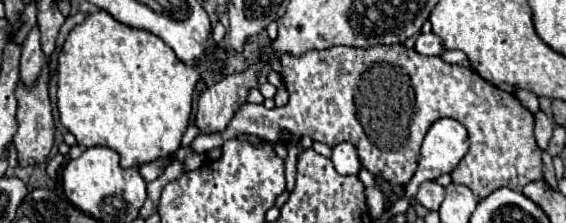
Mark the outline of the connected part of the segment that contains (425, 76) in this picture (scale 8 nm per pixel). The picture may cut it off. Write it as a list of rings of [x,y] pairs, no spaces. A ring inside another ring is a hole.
[[[379,45],[371,49],[331,47],[325,51],[309,51],[303,57],[283,55],[281,65],[285,89],[289,91],[289,103],[285,107],[265,109],[262,104],[247,102],[235,113],[225,133],[199,135],[191,143],[193,151],[207,153],[209,149],[221,147],[223,141],[239,135],[253,135],[277,143],[283,133],[291,133],[297,139],[309,137],[329,147],[349,141],[355,145],[359,159],[367,171],[371,171],[373,175],[383,175],[383,179],[391,185],[407,187],[417,171],[419,149],[427,129],[435,123],[435,119],[451,117],[457,119],[469,133],[469,151],[450,173],[453,183],[467,185],[477,199],[483,199],[495,189],[509,187],[513,191],[521,191],[527,183],[543,179],[541,149],[537,147],[533,137],[533,113],[527,111],[515,95],[487,83],[479,73],[463,65],[445,63],[441,57],[423,57],[415,49],[405,49],[403,45]]]

